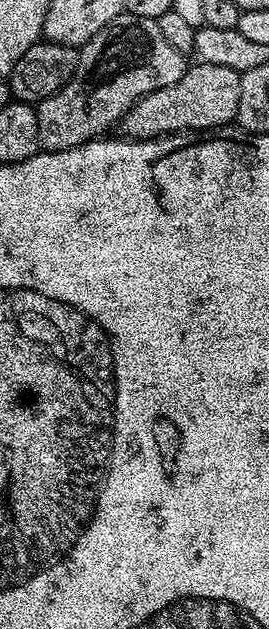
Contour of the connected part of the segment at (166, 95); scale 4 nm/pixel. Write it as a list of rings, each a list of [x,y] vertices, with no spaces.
[[[198,62],[197,64],[191,65],[184,76],[180,76],[180,80],[176,80],[176,84],[168,84],[168,88],[160,88],[156,92],[152,92],[148,96],[144,96],[138,103],[131,108],[126,114],[124,119],[124,127],[131,139],[141,140],[143,138],[166,138],[171,136],[170,134],[178,134],[181,130],[210,130],[206,132],[214,132],[217,126],[226,126],[229,122],[233,123],[238,116],[238,105],[240,104],[240,80],[242,76],[237,74],[232,68],[224,68],[221,64],[208,64],[207,62]]]

